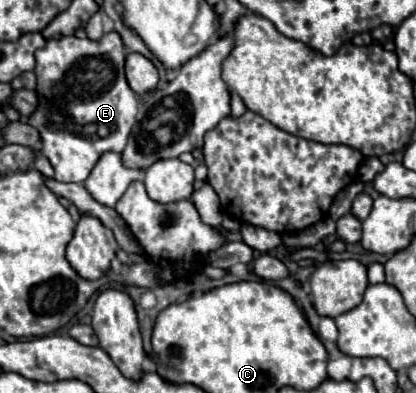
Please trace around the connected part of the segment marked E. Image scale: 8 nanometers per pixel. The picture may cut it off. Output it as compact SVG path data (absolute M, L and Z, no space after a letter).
M116 32L104 34L104 38L98 40L98 42L92 42L90 38L76 38L76 36L64 36L64 38L60 38L60 40L48 40L46 46L36 52L36 68L34 68L34 72L36 72L36 76L38 76L38 88L36 88L36 90L38 90L38 94L40 94L40 104L38 104L38 110L30 116L28 124L32 124L34 128L38 128L40 136L42 136L42 154L50 160L58 182L76 182L76 184L80 184L80 182L84 182L84 180L90 176L94 164L98 162L98 158L100 158L104 152L108 152L108 150L122 152L122 150L126 148L130 130L132 130L132 126L134 126L134 122L136 122L136 114L138 114L138 94L132 92L130 86L126 84L126 76L124 76L124 56L126 56L126 54L124 54L124 48L122 48L122 40L120 40L120 36L118 36Z

